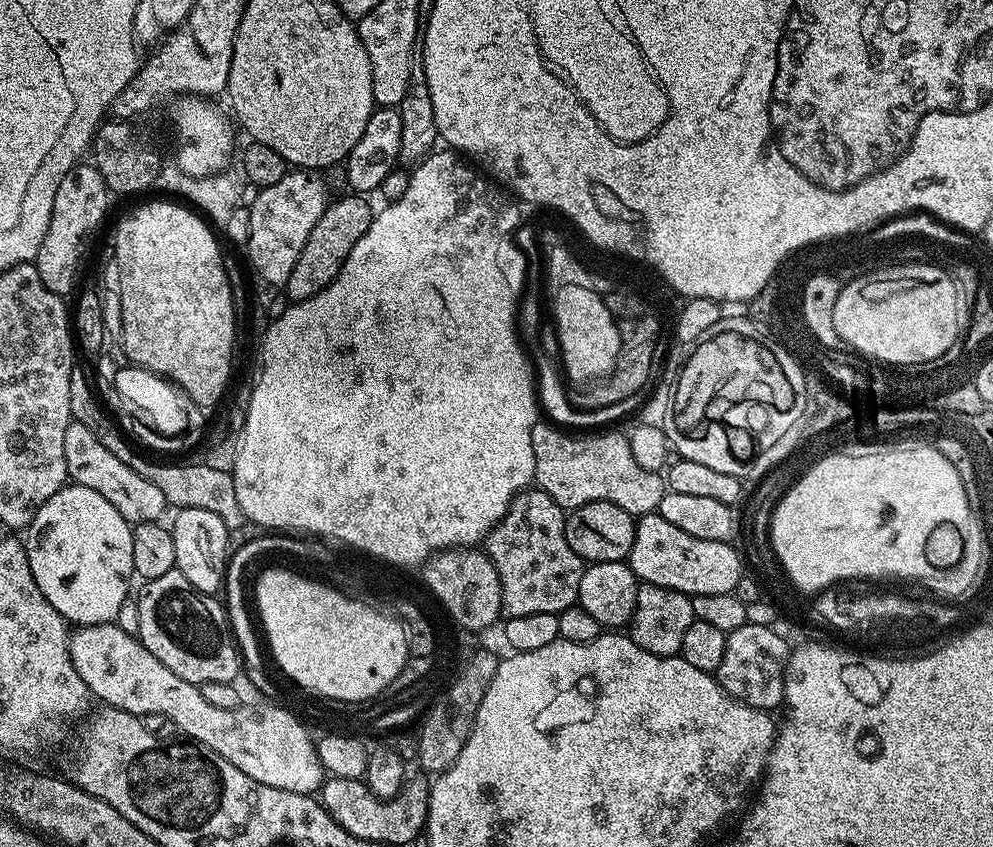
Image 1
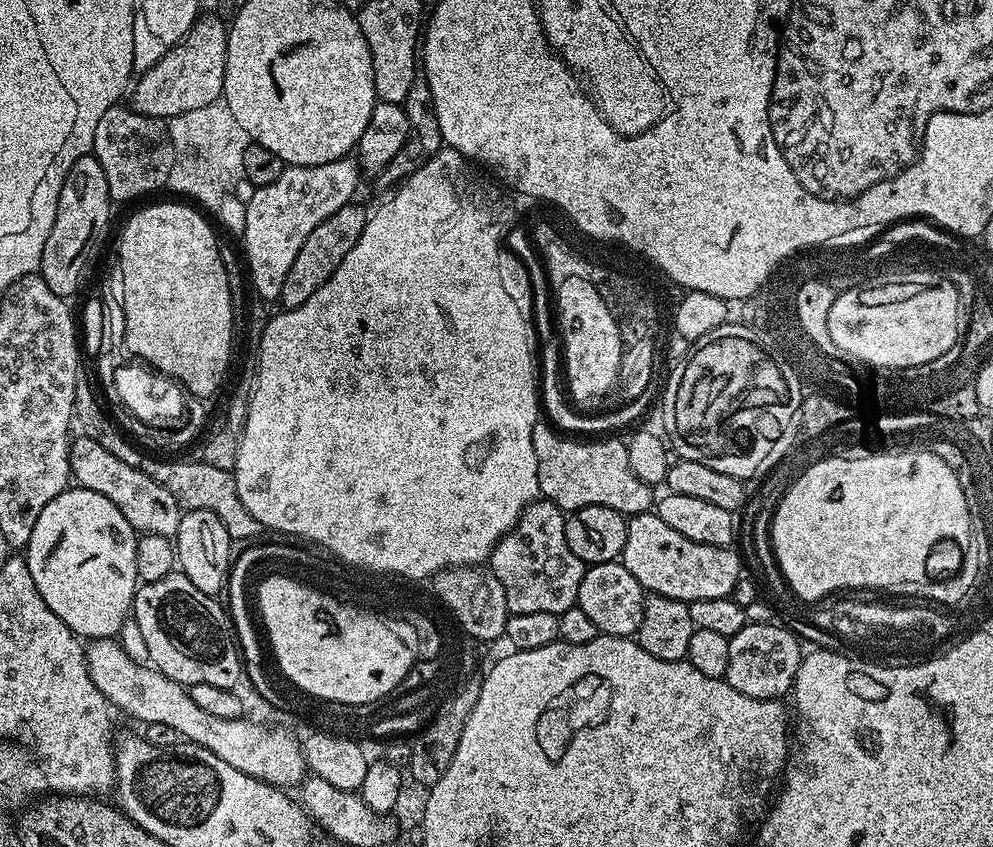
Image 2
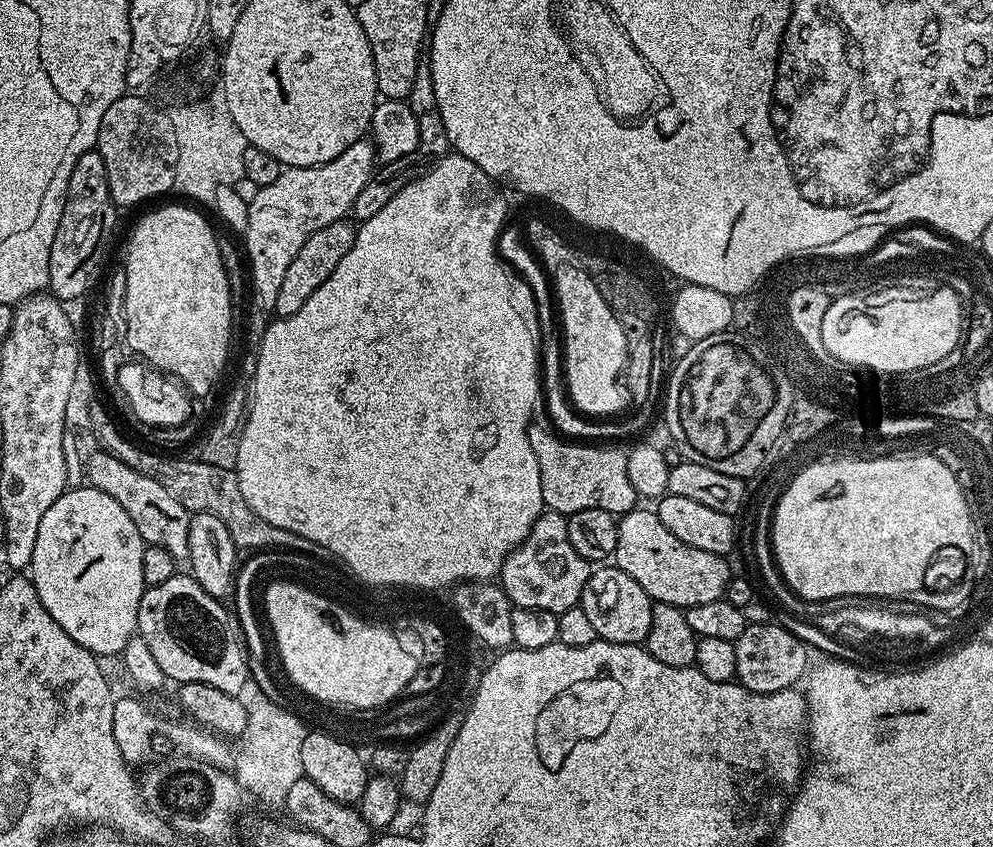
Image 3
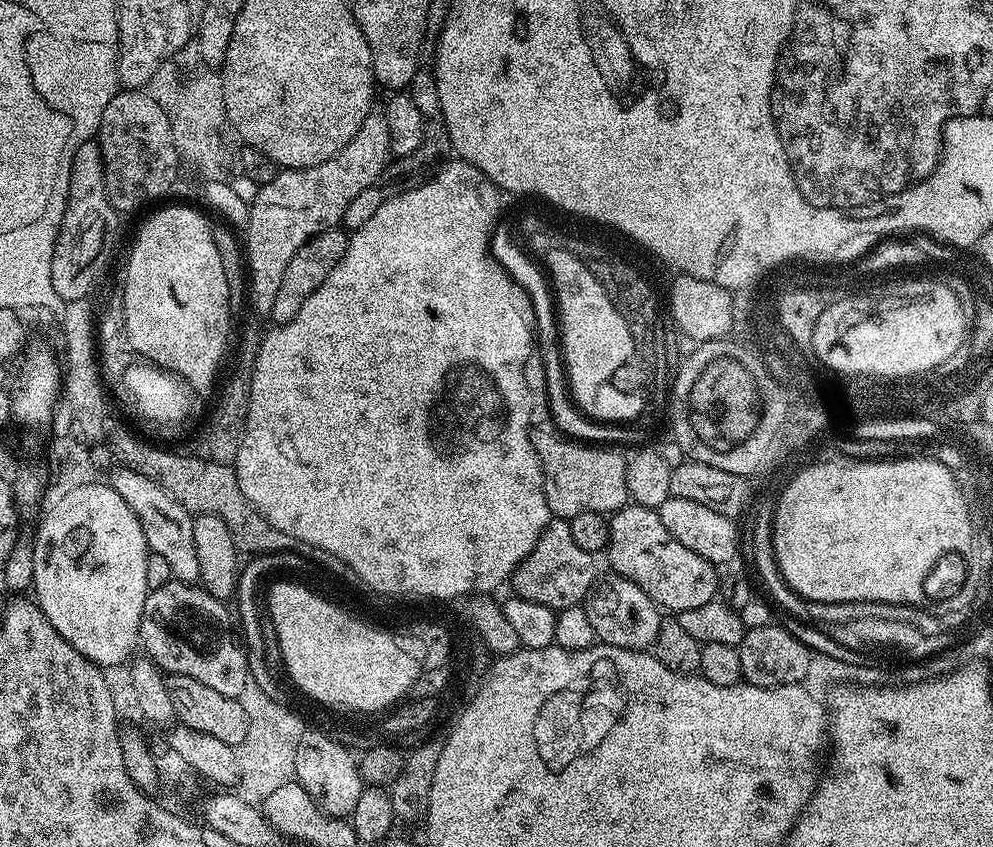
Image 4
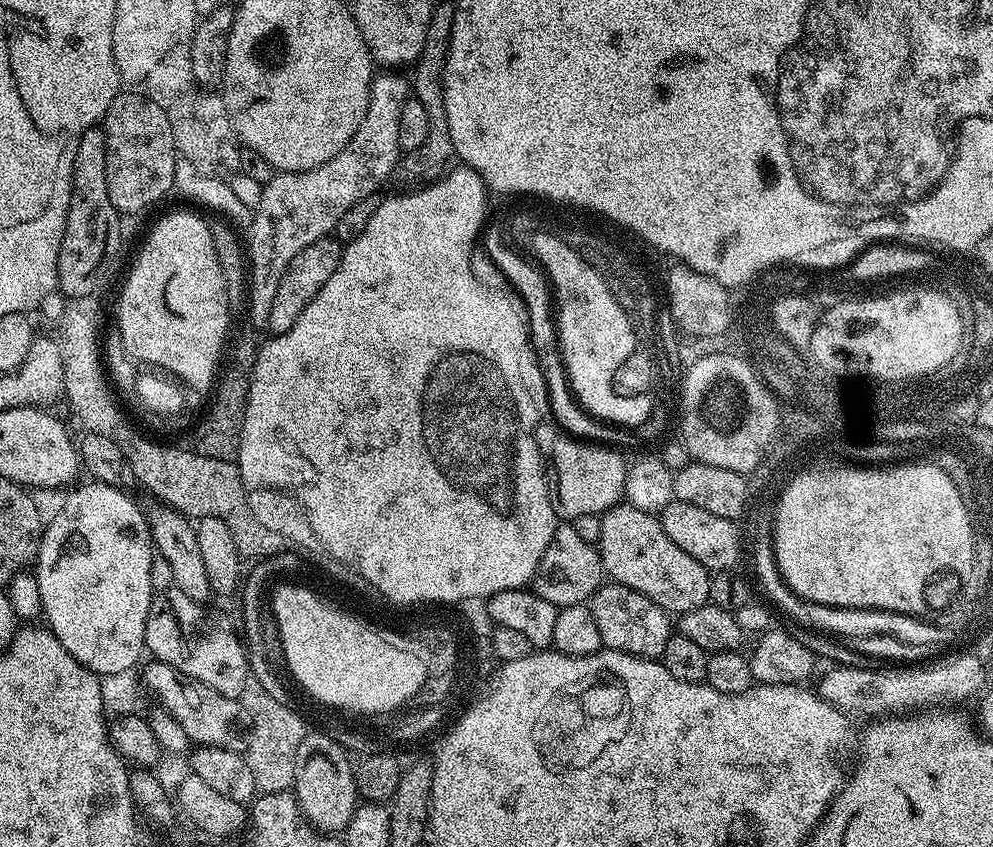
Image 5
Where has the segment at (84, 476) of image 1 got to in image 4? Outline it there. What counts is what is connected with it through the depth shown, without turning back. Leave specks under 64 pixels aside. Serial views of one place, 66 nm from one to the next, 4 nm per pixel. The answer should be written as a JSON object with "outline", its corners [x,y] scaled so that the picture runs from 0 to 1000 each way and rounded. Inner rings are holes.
{"outline":[[[117,550],[107,569],[135,602],[139,612],[139,621],[143,621],[143,630],[149,641],[150,652],[163,654],[167,665],[171,667],[173,684],[183,689],[201,689],[199,673],[199,649],[195,649],[195,609],[185,601],[183,593],[179,593],[159,569],[147,564],[147,560],[139,560],[135,555],[124,550]]]}

